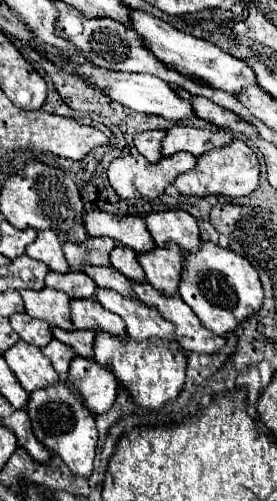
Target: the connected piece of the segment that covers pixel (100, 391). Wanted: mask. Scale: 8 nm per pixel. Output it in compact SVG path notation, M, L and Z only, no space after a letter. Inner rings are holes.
M75 355L69 367L67 383L71 383L83 403L97 415L109 411L117 395L115 375L111 375L111 369L99 365L95 359Z

